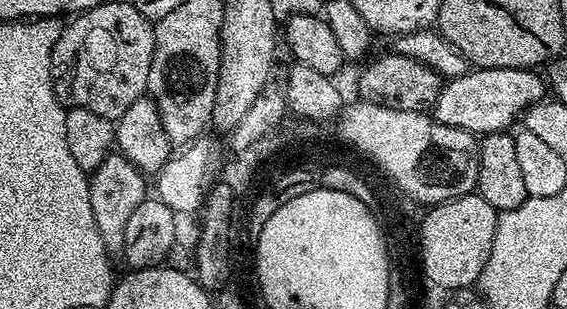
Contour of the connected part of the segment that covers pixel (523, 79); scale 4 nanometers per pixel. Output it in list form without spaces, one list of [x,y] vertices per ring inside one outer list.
[[[496,66],[493,70],[472,68],[441,85],[434,116],[450,128],[462,128],[477,136],[499,134],[515,127],[525,110],[536,102],[545,101],[545,98],[545,79],[541,75],[539,78],[532,70],[519,70],[516,66]]]

